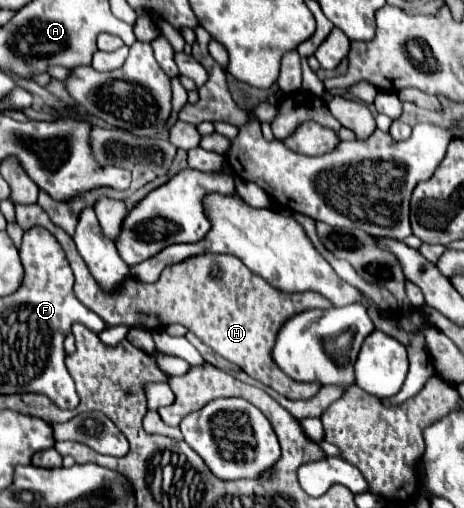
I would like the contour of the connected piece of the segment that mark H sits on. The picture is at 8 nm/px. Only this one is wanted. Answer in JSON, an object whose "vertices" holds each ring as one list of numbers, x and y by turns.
{"vertices":[[36,203,30,207,16,207,16,221,24,231,32,229,34,225,40,225,56,237,74,271,76,283,73,290,76,297,90,311,94,311,106,325,146,325,150,329,160,329,172,323,180,323,188,331,198,335,218,355,238,365,244,373,272,387,280,395,288,399,310,399,318,393,318,387,314,387,314,383,292,383,292,379,286,379,286,375,282,375,282,371,274,367,270,351,274,347,274,333,278,331,284,319,306,309,330,307,330,303,326,303,322,295,292,293,292,297,288,299,266,279,252,273,234,255,198,255,194,259,188,259,186,263,166,267,154,285,140,283,130,277,124,281,120,291,108,294,94,283,94,277,86,271,86,263,82,263,82,257,78,255,74,241,60,227,48,223,48,215]]}

